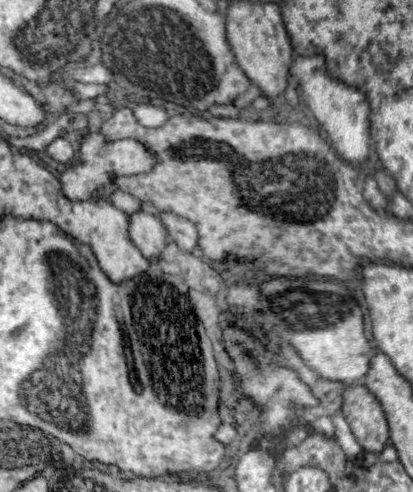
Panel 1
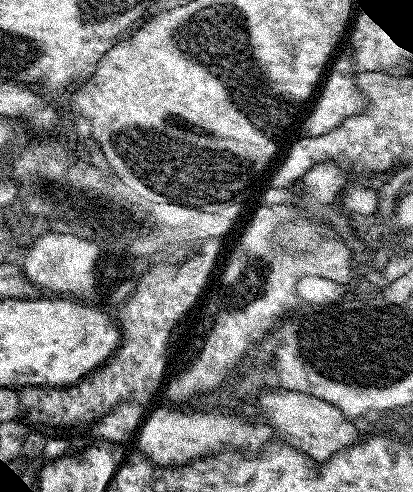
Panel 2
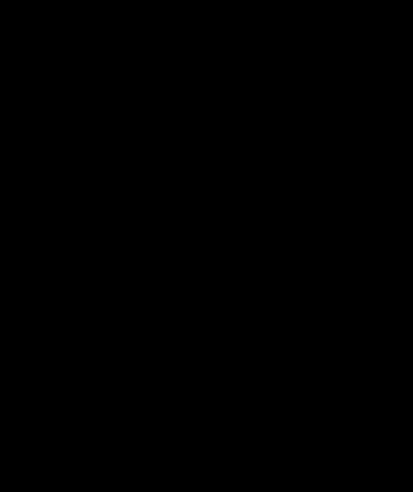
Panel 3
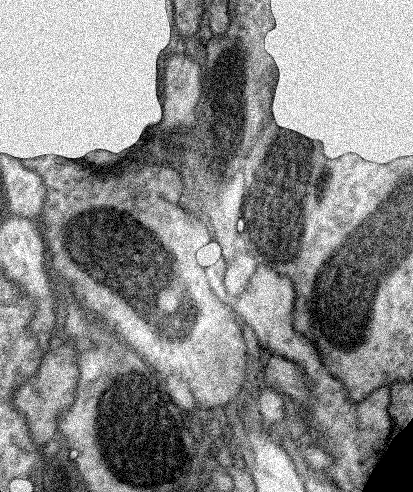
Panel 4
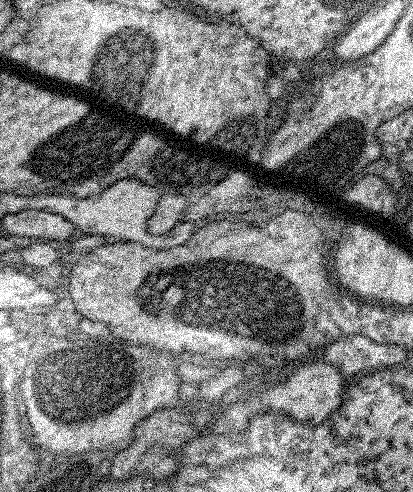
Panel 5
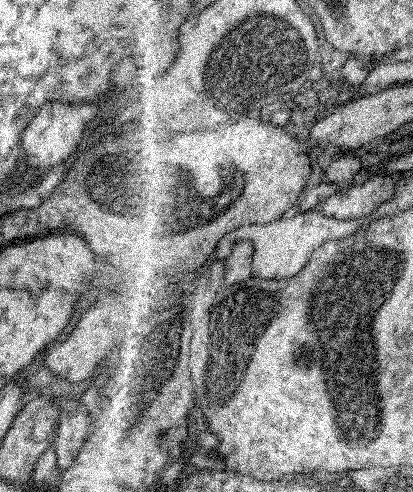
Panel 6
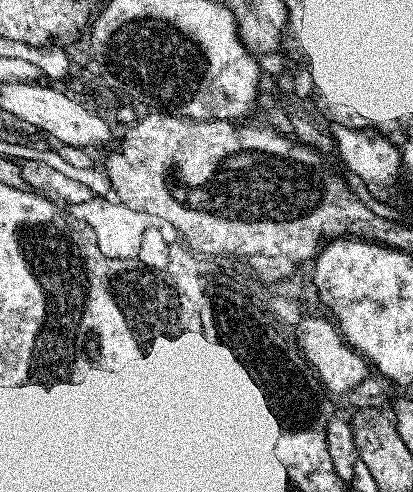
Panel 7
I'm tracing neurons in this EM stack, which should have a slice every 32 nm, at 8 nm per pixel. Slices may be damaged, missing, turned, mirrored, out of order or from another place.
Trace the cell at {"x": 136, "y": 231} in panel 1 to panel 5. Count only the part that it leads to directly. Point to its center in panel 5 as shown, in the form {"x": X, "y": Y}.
{"x": 169, "y": 214}

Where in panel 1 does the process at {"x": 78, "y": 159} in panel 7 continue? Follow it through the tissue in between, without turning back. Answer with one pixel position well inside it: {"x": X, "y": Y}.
{"x": 61, "y": 151}

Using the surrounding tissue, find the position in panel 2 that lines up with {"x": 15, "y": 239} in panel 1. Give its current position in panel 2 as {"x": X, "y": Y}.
{"x": 332, "y": 100}

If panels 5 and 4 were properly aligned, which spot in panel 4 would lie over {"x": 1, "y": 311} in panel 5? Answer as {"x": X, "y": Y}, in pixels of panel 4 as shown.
{"x": 249, "y": 477}

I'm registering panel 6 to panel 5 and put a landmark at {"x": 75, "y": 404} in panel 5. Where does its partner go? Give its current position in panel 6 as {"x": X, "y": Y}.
{"x": 248, "y": 37}

